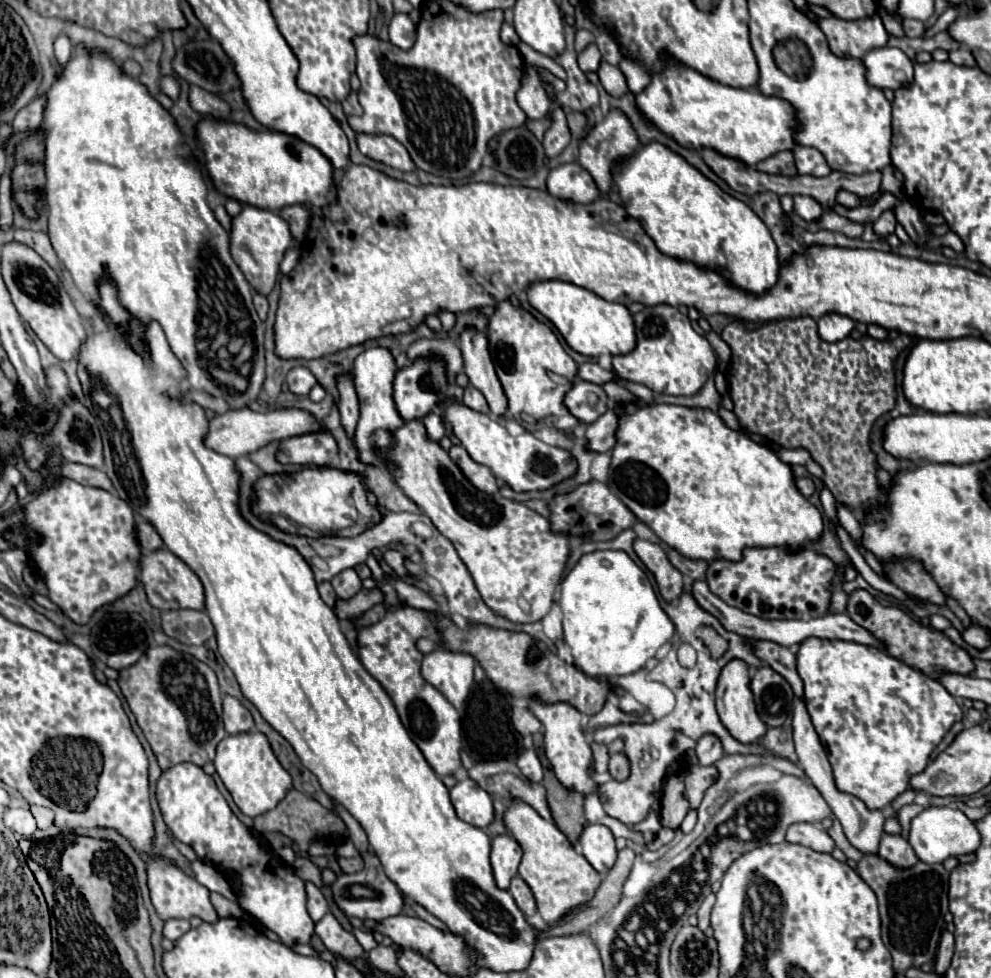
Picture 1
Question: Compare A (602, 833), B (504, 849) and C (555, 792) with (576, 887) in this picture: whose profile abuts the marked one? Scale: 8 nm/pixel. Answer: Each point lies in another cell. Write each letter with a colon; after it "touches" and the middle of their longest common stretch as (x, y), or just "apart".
A: touches (588, 861)
B: touches (520, 849)
C: touches (564, 834)

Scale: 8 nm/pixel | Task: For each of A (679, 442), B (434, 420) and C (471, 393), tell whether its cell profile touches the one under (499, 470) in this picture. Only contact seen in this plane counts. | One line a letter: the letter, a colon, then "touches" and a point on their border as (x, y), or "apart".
A: apart
B: touches (444, 418)
C: touches (474, 409)

